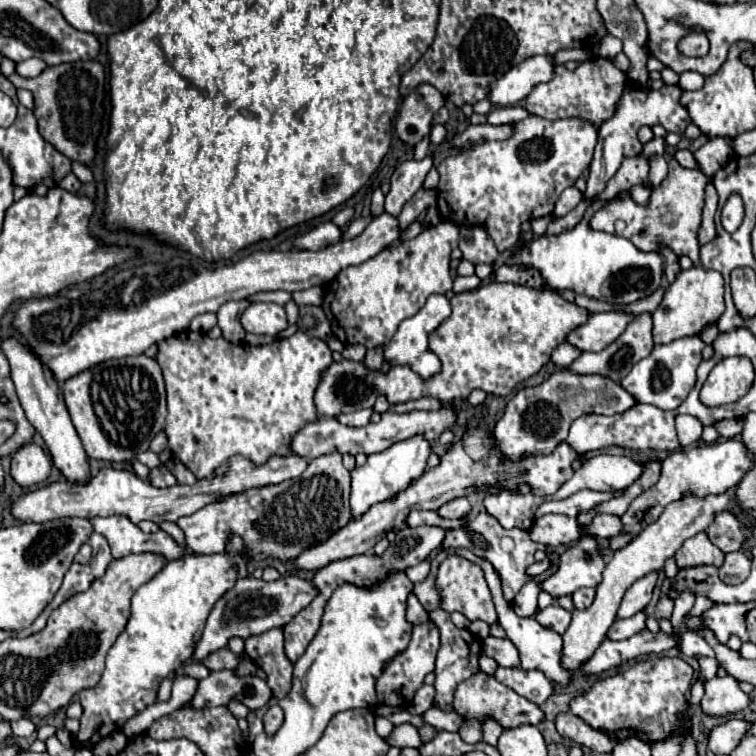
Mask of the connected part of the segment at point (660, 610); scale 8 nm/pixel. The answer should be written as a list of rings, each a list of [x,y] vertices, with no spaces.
[[[662,598],[656,606],[656,612],[654,612],[654,618],[656,620],[662,620],[662,618],[670,618],[672,616],[672,608],[674,608],[674,600],[672,598]]]

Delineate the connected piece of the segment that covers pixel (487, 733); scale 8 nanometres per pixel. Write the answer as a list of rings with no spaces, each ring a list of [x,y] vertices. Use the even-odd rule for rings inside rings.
[[[488,718],[488,720],[484,722],[482,730],[484,730],[484,742],[496,746],[496,742],[498,742],[498,738],[500,738],[500,734],[502,734],[502,728],[500,728],[492,718]]]

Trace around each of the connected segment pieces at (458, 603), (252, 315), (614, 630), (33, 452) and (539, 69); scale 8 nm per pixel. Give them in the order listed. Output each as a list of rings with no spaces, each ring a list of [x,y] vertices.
[[[448,556],[440,564],[440,570],[436,576],[436,586],[442,594],[442,608],[446,612],[462,612],[468,620],[484,620],[486,624],[494,624],[498,620],[490,590],[484,580],[484,572],[476,564],[460,558],[460,556]]]
[[[264,302],[250,304],[244,310],[240,322],[242,322],[244,330],[252,332],[252,334],[276,336],[288,328],[286,312],[280,304],[264,304]]]
[[[636,612],[632,618],[614,622],[610,632],[608,632],[608,638],[610,640],[624,640],[624,638],[630,638],[630,636],[638,634],[640,630],[646,628],[646,618],[648,618],[646,612]]]
[[[38,444],[20,446],[12,454],[10,474],[20,486],[40,484],[50,476],[50,460]]]
[[[532,56],[522,64],[514,66],[500,80],[490,86],[490,100],[496,106],[512,106],[528,96],[528,92],[542,82],[550,82],[554,78],[554,56]]]

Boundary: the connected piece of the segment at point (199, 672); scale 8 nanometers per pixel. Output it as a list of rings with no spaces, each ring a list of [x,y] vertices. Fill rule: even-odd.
[[[186,662],[180,670],[176,670],[176,674],[178,676],[186,674],[186,676],[192,676],[196,680],[202,680],[202,678],[206,678],[210,674],[210,670],[204,664],[200,664],[200,662]]]

